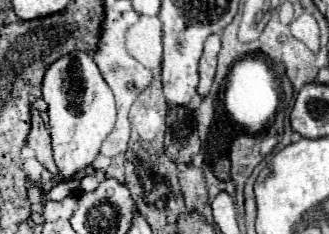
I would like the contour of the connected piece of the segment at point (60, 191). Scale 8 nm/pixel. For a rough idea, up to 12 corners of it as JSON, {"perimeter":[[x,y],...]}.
{"perimeter":[[80,180],[60,183],[42,194],[47,200],[60,201],[78,191]]}

